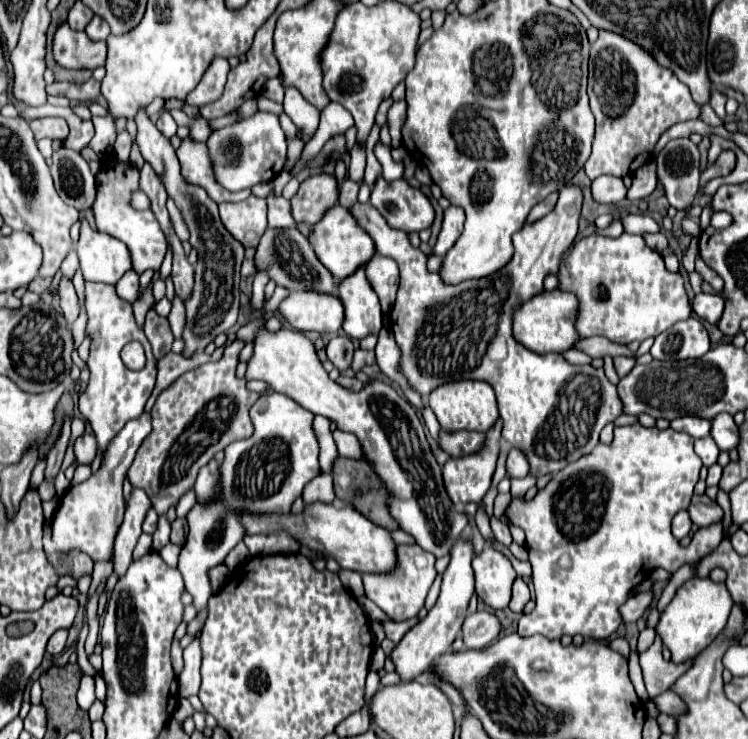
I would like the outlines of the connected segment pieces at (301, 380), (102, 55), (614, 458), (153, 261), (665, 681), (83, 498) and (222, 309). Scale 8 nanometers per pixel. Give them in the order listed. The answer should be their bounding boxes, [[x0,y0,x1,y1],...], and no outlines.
[[248,328,468,558],[52,24,106,80],[506,424,720,640],[92,158,168,274],[640,638,692,698],[52,412,152,560],[136,110,244,358]]

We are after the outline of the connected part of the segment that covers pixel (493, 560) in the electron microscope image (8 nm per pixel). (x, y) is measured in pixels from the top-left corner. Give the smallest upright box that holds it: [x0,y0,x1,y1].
[472,548,516,610]

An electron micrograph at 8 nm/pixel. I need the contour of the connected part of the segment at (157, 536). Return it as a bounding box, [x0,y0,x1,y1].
[152,514,170,552]

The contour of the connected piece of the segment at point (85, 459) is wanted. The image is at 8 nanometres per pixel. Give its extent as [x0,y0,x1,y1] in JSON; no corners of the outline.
[74,434,96,464]

